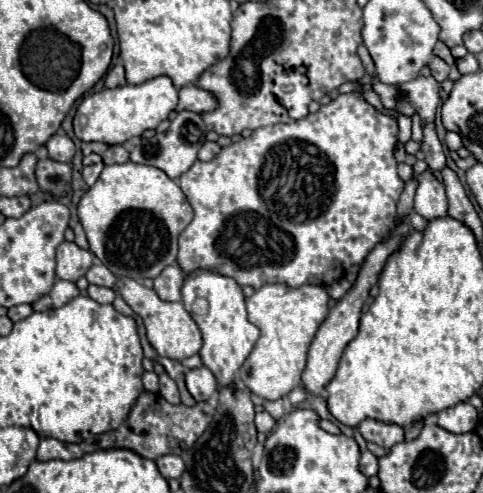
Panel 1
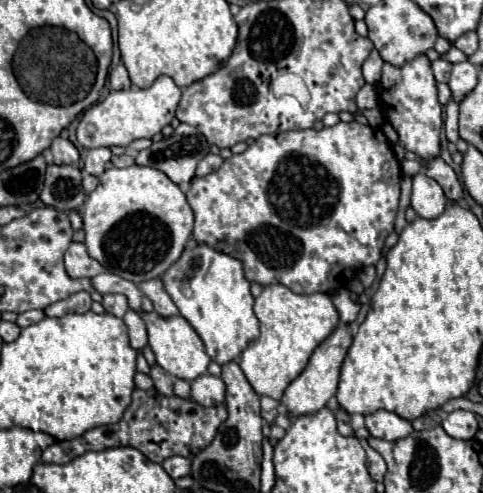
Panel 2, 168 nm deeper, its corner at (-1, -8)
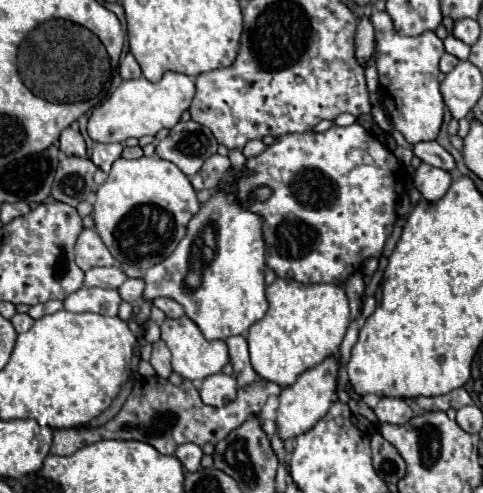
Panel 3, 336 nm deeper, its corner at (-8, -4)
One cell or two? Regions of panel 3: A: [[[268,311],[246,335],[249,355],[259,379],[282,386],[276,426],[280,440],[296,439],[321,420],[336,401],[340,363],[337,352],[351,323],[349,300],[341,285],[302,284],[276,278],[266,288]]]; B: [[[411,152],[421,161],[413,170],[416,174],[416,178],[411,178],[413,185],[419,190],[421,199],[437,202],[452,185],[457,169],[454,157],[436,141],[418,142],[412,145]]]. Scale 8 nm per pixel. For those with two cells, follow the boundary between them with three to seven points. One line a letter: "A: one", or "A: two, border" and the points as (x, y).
A: two, border (335, 356), (327, 357), (314, 367), (306, 369), (292, 383), (283, 387)
B: two, border (421, 162), (441, 167), (453, 173)

